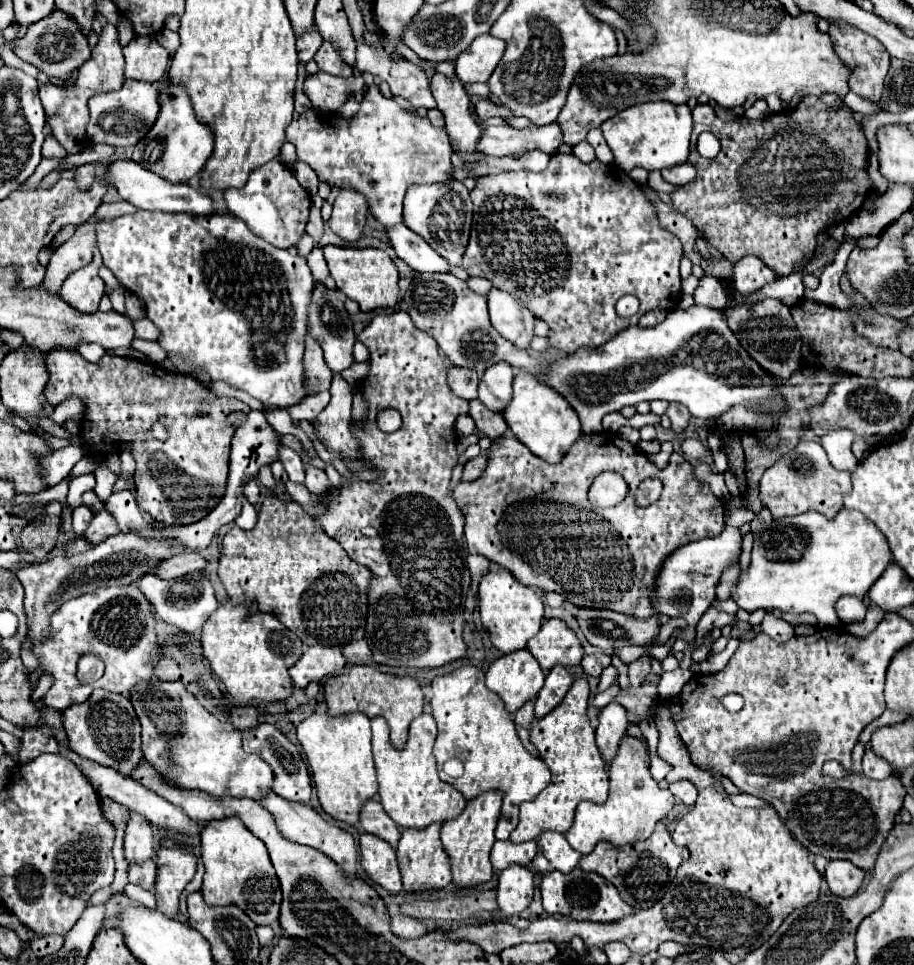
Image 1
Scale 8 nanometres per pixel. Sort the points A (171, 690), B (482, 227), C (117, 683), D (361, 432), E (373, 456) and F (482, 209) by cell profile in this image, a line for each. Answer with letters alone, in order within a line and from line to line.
A
B F
C
D E

